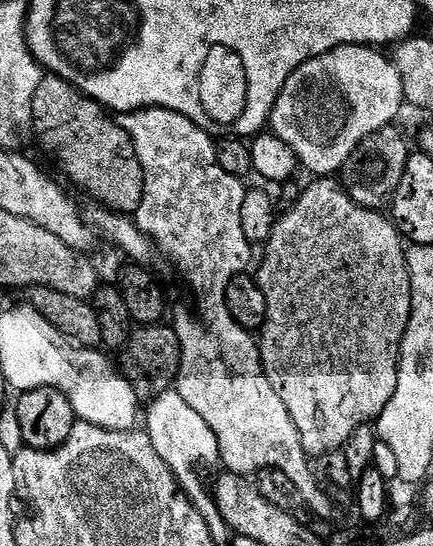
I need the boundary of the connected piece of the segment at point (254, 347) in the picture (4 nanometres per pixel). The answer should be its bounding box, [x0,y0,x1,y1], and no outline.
[118,106,332,518]

